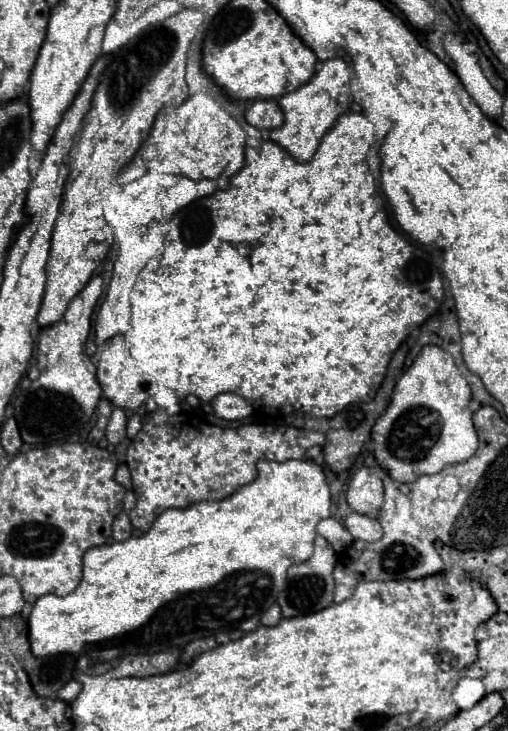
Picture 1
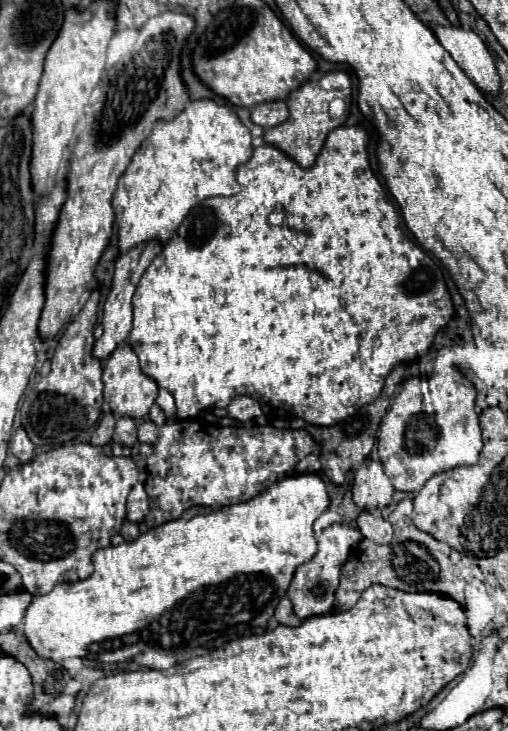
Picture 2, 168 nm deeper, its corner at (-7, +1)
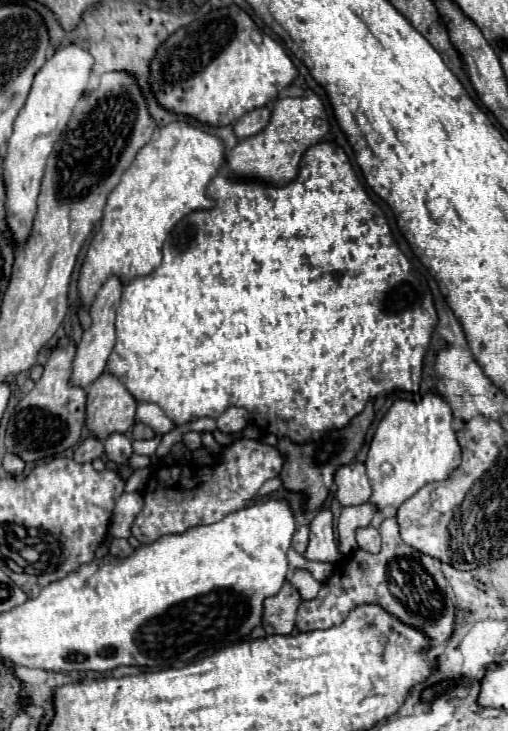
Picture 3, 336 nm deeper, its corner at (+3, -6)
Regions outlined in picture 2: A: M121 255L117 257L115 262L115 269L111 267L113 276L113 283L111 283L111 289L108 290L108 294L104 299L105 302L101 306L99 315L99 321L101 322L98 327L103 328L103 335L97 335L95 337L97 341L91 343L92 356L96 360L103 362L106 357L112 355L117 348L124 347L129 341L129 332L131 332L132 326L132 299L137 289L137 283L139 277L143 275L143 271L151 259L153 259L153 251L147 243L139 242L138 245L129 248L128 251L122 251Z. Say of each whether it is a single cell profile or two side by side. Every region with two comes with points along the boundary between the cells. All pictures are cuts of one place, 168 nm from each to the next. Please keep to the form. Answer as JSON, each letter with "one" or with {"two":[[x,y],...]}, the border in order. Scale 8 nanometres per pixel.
{"A":"one"}

